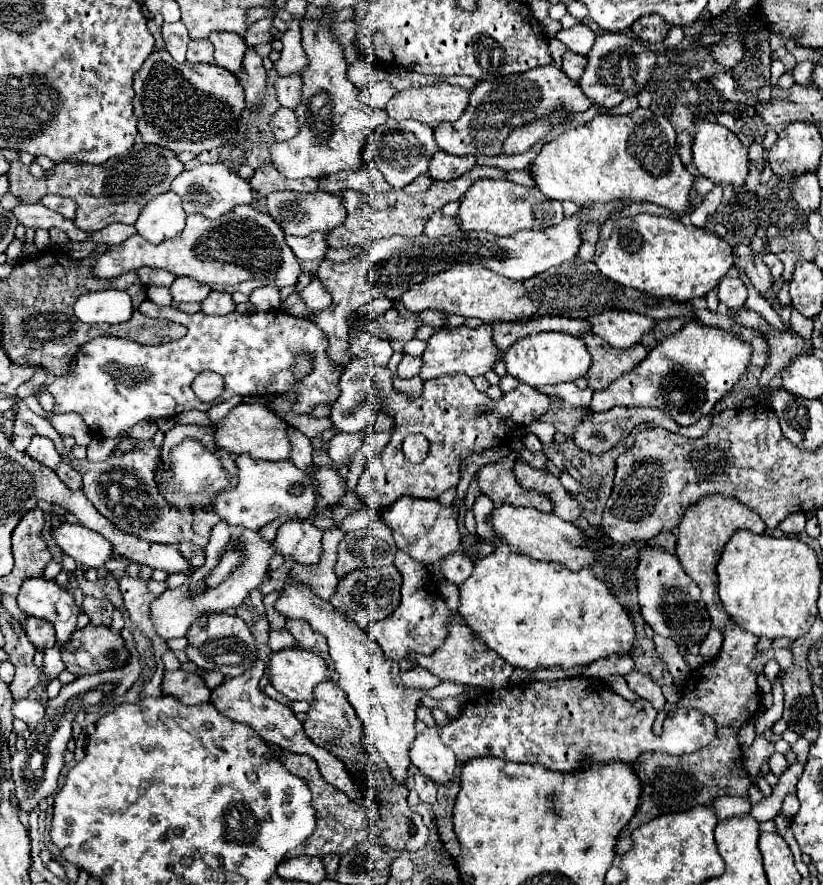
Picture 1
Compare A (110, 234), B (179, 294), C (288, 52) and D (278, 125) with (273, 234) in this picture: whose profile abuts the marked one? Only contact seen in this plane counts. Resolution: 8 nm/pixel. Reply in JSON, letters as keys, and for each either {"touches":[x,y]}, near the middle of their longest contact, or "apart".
{"A":{"touches":[124,240]},"B":{"touches":[196,279]},"C":"apart","D":"apart"}

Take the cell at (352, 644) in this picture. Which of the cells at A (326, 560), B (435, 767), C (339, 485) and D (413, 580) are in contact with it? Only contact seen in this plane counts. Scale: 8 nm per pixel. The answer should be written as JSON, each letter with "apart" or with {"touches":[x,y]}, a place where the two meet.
{"A":{"touches":[309,586]},"B":{"touches":[410,748]},"C":"apart","D":{"touches":[380,647]}}

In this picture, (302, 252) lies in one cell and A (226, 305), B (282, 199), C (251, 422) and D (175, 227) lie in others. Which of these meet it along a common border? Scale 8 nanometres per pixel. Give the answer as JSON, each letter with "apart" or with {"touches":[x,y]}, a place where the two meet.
{"A":"apart","B":{"touches":[307,235]},"C":"apart","D":"apart"}

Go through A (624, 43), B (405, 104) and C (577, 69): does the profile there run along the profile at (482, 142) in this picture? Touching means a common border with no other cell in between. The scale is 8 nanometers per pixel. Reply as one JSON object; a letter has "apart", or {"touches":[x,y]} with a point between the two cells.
{"A":{"touches":[585,94]},"B":{"touches":[460,116]},"C":{"touches":[568,76]}}

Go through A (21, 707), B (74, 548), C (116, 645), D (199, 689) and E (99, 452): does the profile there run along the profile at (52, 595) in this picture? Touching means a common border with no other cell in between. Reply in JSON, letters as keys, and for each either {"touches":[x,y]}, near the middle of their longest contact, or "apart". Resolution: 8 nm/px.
{"A":"apart","B":"apart","C":{"touches":[69,638]},"D":"apart","E":"apart"}

